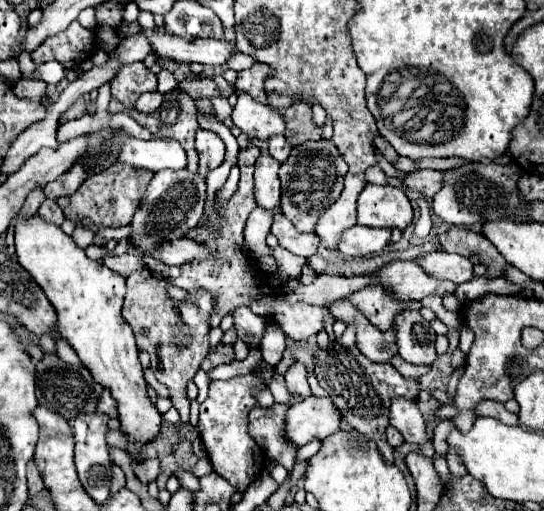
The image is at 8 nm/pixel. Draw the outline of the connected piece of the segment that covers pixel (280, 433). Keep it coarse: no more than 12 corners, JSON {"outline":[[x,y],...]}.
{"outline":[[257,405],[249,431],[287,471],[299,447],[285,435],[289,405]]}

